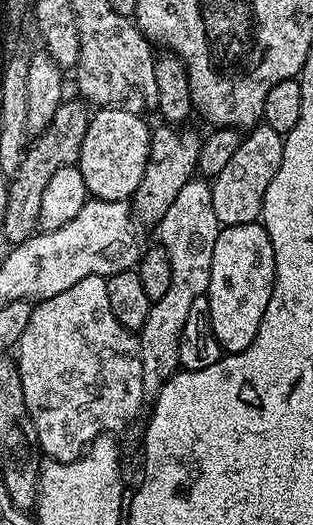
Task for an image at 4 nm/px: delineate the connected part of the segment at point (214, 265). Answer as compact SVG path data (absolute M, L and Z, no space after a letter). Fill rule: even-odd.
M263 223L221 227L218 242L214 242L214 262L210 262L210 286L206 295L210 306L210 326L214 326L214 338L218 338L225 353L241 352L254 342L254 334L258 334L258 326L262 326L262 314L266 314L266 306L270 306L275 281L274 246L270 246L270 234Z

